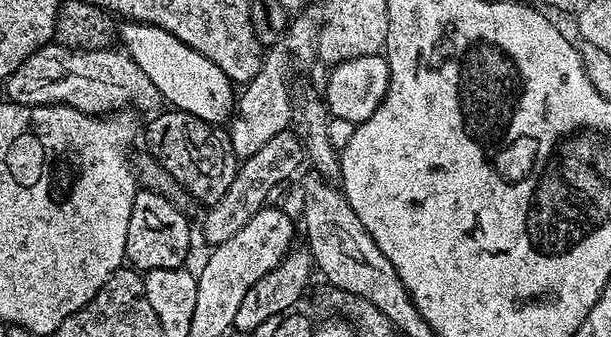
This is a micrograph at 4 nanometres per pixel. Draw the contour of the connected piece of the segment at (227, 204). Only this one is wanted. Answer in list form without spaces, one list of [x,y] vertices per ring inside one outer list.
[[[287,130],[276,134],[276,138],[268,138],[256,154],[245,157],[238,165],[236,178],[232,178],[232,186],[228,186],[228,194],[220,198],[209,209],[210,212],[202,222],[202,236],[207,240],[210,246],[228,242],[236,230],[244,227],[244,222],[252,218],[267,203],[273,188],[278,188],[294,171],[298,168],[298,163],[303,163],[304,149],[300,143],[299,137],[293,131]]]

